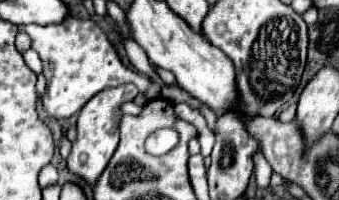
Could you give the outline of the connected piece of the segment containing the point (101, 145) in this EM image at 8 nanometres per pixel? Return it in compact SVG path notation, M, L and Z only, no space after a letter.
M133 83L119 85L119 87L109 87L105 91L99 91L79 113L77 117L77 141L73 143L71 155L67 159L69 171L75 175L83 177L89 183L95 183L103 169L107 167L113 151L117 149L119 143L119 121L123 117L121 105L127 101L133 101L139 95L139 89Z

